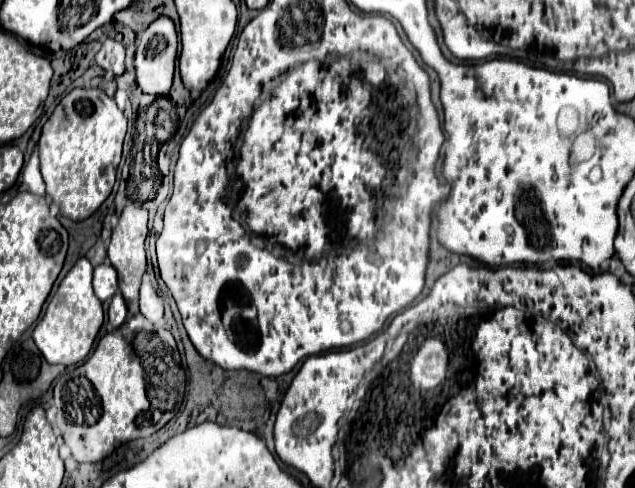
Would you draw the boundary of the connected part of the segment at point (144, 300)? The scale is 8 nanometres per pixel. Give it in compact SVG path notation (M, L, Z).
M144 282L142 288L140 288L140 312L150 322L156 322L156 320L160 320L164 316L162 298L156 294L152 284L148 284L148 282Z

